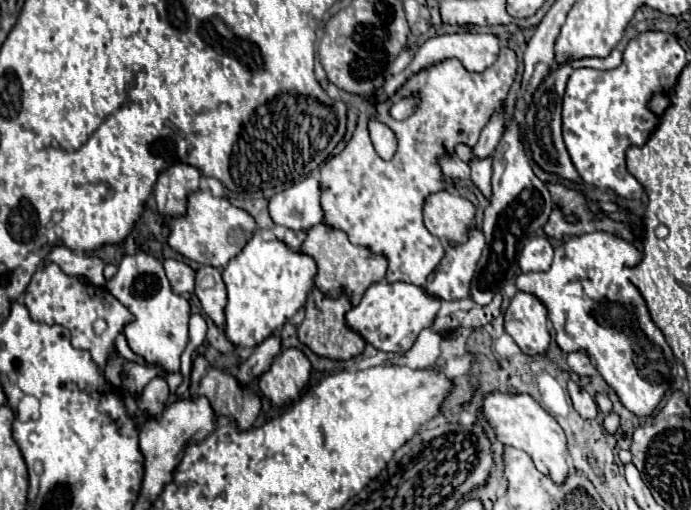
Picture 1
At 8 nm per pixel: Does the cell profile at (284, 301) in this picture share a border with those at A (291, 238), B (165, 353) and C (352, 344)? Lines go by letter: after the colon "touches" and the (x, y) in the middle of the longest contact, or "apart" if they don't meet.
A: touches (288, 245)
B: apart
C: touches (307, 295)

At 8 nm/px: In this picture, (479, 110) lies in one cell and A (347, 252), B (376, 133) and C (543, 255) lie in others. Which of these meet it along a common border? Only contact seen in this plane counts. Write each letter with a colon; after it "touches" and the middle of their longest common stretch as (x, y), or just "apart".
A: touches (359, 245)
B: touches (372, 142)
C: apart

